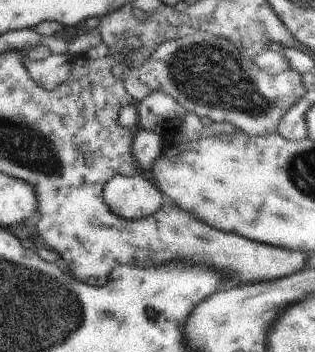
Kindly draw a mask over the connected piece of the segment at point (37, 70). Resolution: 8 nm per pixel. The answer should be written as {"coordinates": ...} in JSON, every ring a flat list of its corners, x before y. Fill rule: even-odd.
{"coordinates":[[69,53,66,55,52,54,43,61,31,61,24,55,23,63,35,84,49,91,69,79,69,75,74,69,75,58,76,55,69,55]]}

